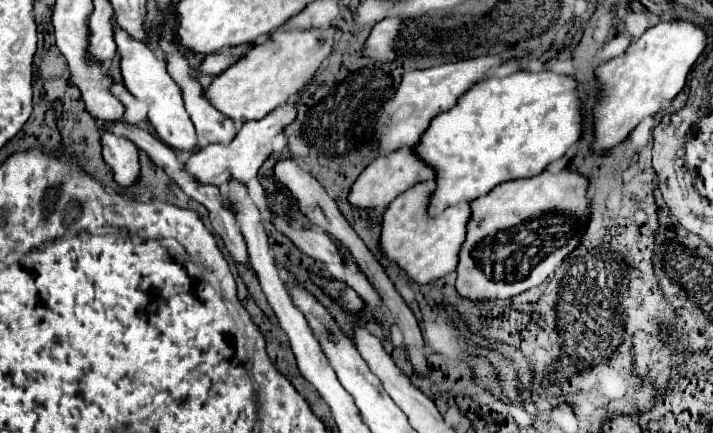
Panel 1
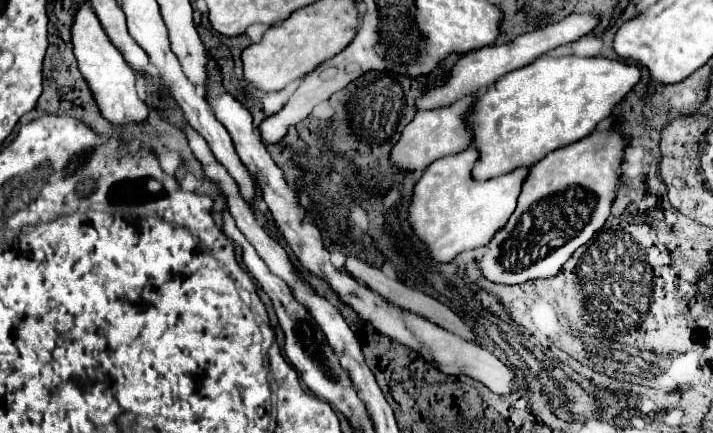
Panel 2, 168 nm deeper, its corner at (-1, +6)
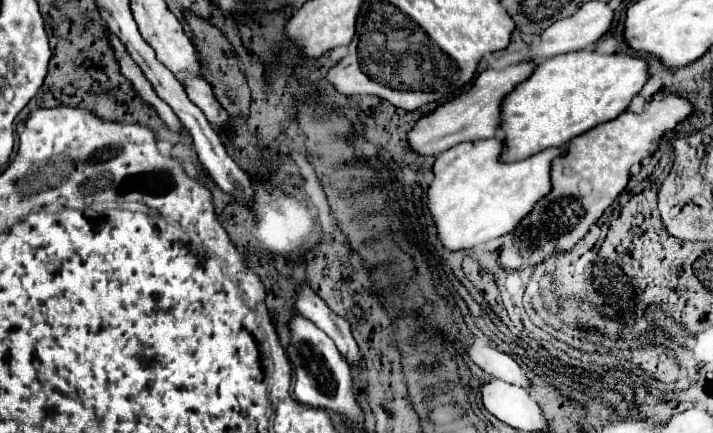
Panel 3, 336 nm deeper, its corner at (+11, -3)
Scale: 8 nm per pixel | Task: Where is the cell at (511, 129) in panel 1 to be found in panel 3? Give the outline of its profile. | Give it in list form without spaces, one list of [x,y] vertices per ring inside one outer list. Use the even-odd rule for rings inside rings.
[[[574,51],[544,59],[528,81],[522,81],[504,97],[500,109],[500,129],[504,131],[500,161],[520,161],[550,147],[564,147],[572,137],[616,119],[646,81],[646,61],[634,55]]]

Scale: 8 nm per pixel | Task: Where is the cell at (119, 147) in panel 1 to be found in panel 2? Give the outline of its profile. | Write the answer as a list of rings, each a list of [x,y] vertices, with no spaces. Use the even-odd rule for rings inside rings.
[[[90,4],[80,6],[80,10],[76,12],[72,24],[72,44],[76,60],[80,64],[80,72],[84,72],[84,78],[88,80],[88,86],[92,88],[92,94],[96,96],[96,102],[100,104],[104,116],[108,116],[112,124],[128,124],[130,120],[144,120],[144,116],[148,116],[148,108],[136,94],[134,88],[136,76],[132,68],[128,68],[120,52],[116,52],[108,36],[104,36],[104,30],[100,28],[100,22],[96,20],[96,14],[92,12]]]

